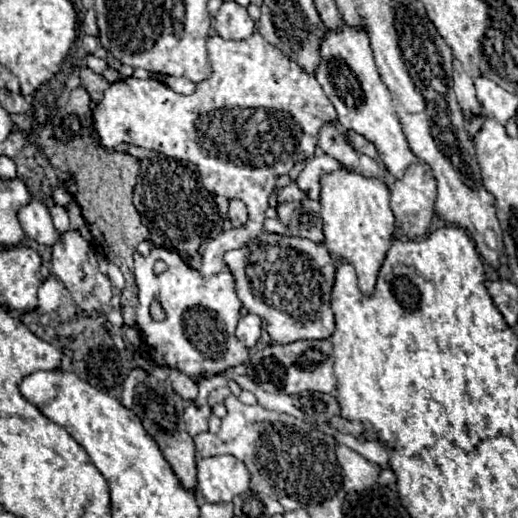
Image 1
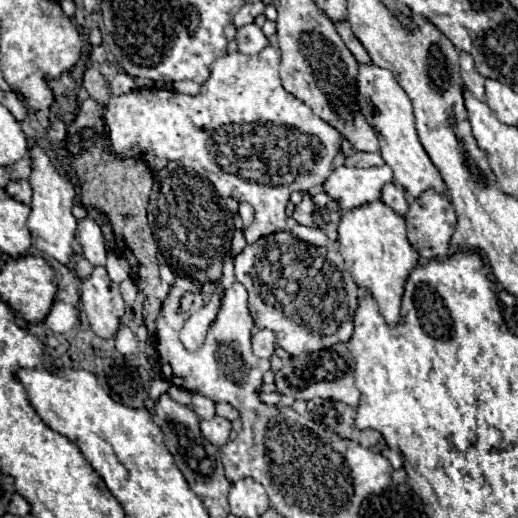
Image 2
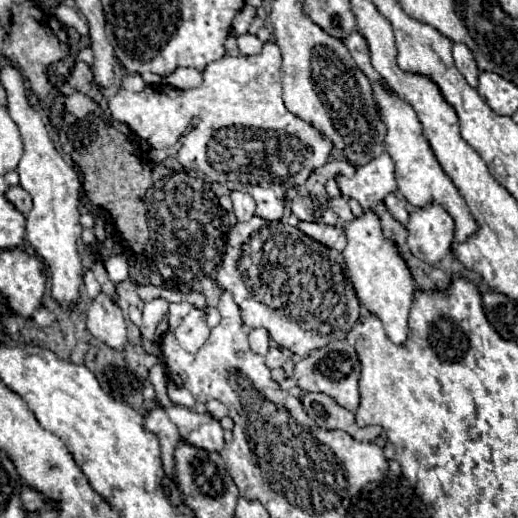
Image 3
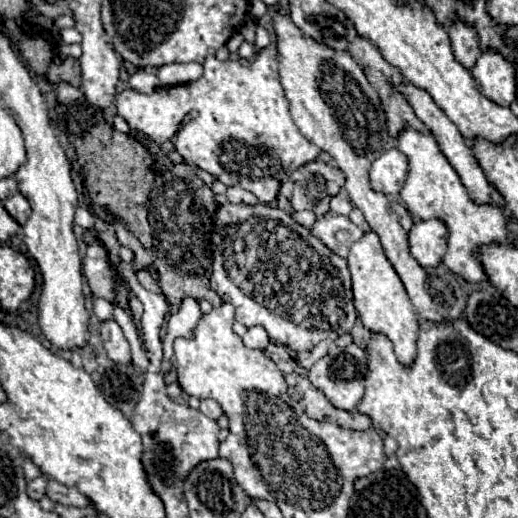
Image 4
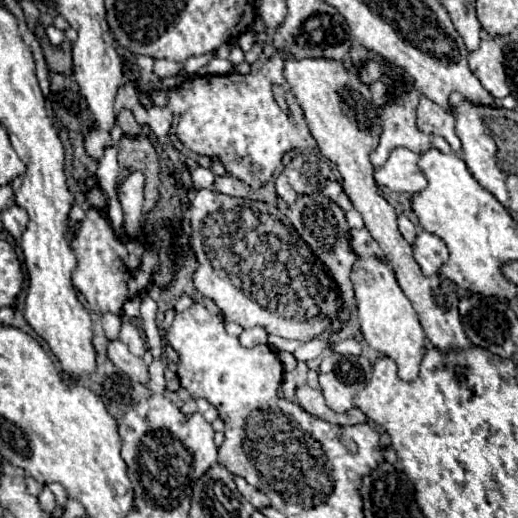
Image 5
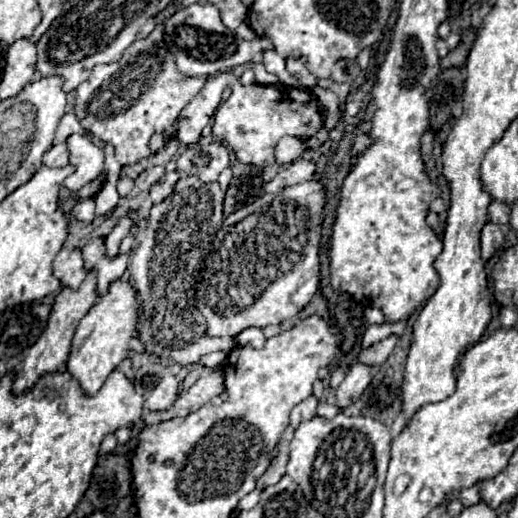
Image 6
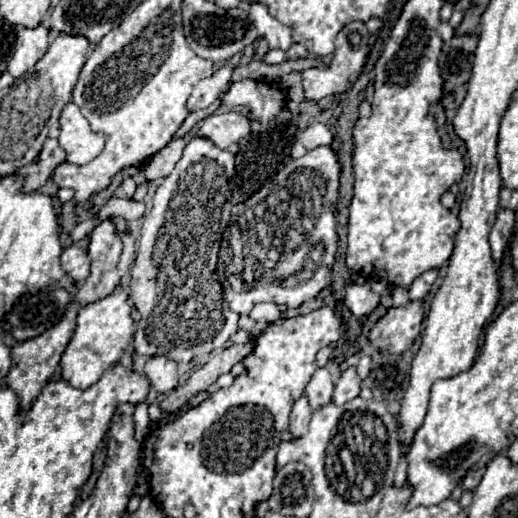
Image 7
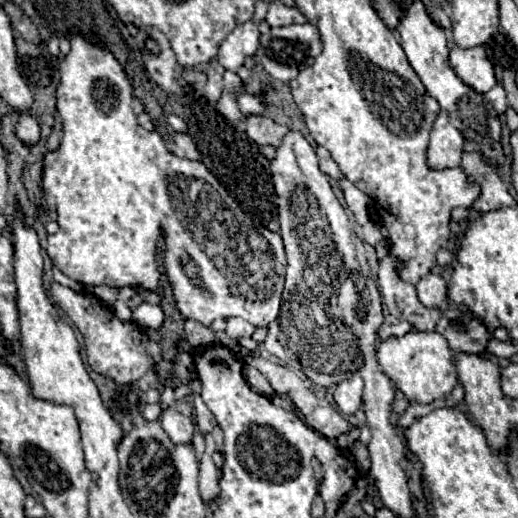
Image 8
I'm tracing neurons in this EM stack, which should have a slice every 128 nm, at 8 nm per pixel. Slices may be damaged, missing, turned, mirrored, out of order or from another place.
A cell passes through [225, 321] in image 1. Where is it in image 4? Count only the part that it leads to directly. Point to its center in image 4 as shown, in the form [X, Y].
[308, 467]

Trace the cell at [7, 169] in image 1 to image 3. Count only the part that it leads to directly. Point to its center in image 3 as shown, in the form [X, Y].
[18, 197]

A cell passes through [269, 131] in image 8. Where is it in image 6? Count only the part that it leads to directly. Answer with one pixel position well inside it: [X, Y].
[208, 160]

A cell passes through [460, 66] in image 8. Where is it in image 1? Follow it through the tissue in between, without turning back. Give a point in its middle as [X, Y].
[496, 104]

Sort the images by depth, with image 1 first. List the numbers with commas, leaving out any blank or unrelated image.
1, 2, 3, 4, 5, 6, 7, 8

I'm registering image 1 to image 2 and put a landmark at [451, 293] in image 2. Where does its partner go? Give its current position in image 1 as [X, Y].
[431, 282]

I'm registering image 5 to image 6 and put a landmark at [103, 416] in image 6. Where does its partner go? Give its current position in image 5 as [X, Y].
[398, 413]

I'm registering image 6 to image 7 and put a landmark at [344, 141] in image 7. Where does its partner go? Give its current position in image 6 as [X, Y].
[338, 163]

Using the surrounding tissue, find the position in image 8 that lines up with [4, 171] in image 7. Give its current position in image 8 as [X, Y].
[504, 185]

